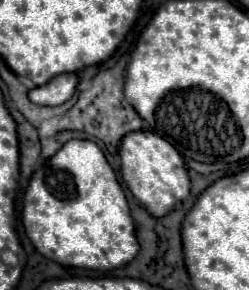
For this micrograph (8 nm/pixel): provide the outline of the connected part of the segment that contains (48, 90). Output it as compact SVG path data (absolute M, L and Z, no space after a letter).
M60 74L52 78L52 82L32 88L28 92L28 98L40 106L58 106L64 104L74 94L76 84L78 84L76 74Z

